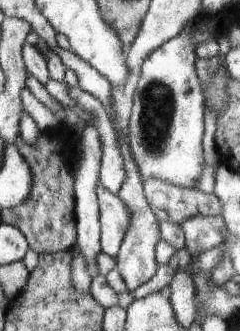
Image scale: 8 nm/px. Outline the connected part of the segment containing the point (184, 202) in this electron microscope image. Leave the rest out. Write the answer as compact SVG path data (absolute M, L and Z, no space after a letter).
M158 179L144 184L144 194L158 221L173 221L181 226L189 218L222 215L222 205L214 193L175 187Z

